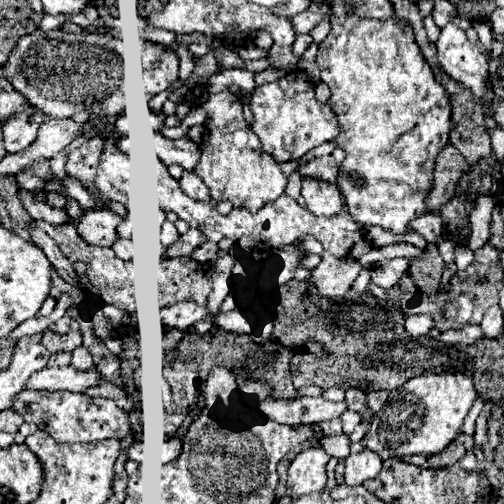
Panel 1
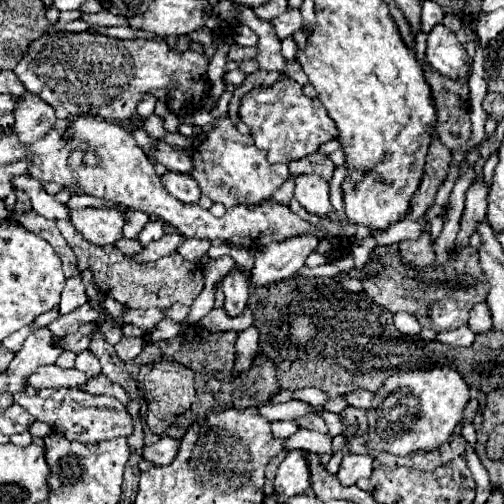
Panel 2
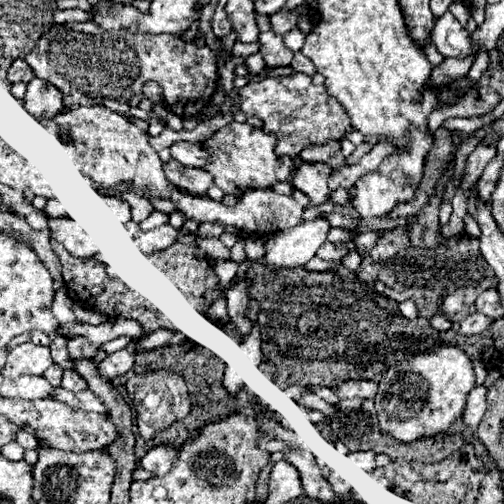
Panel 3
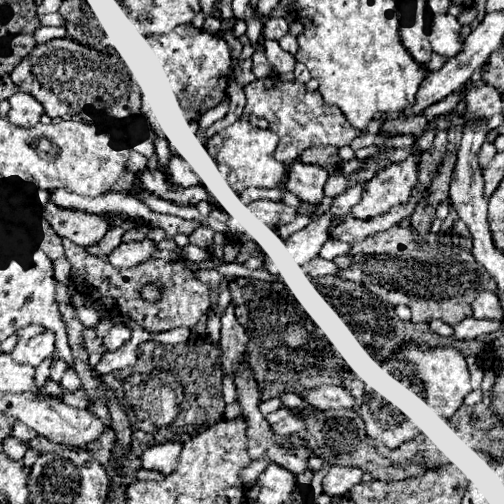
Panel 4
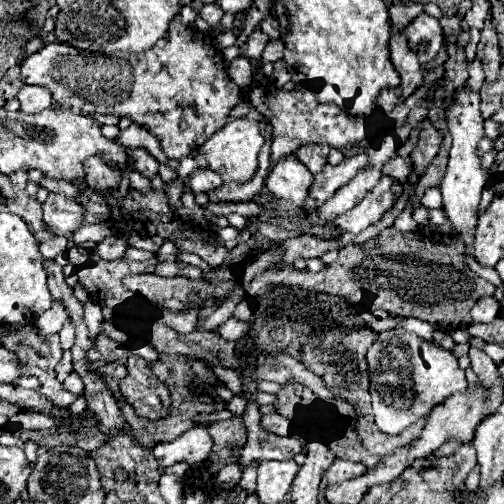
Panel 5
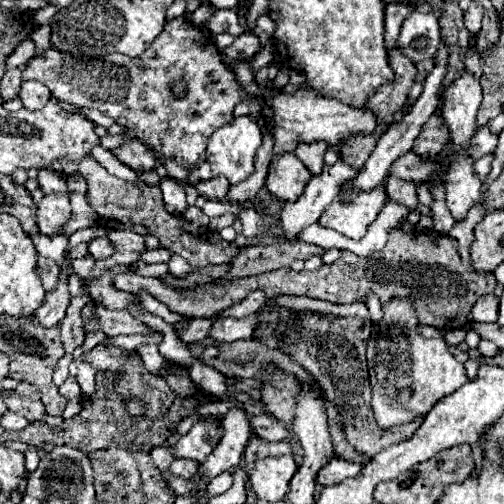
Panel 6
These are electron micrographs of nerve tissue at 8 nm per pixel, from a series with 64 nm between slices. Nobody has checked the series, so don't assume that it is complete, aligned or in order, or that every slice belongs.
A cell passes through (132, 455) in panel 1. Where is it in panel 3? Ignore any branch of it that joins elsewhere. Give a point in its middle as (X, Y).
(159, 460)

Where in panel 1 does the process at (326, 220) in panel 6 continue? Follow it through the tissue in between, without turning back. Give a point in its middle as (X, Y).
(394, 119)

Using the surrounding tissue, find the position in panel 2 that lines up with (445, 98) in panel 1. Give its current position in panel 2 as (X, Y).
(436, 99)

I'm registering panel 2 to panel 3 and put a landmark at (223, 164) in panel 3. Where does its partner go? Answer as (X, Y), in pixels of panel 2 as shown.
(215, 173)

